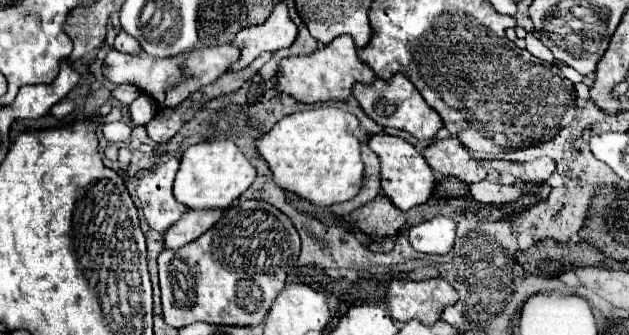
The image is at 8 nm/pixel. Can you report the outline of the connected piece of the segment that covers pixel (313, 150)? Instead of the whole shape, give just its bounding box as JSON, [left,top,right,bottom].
[255,106,363,206]

